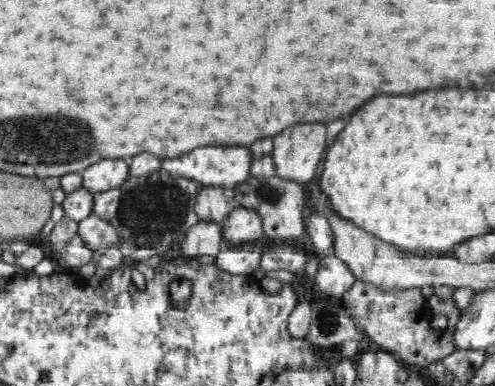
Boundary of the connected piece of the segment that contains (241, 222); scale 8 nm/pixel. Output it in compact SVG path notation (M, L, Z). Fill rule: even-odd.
M240 205L234 206L220 225L223 247L238 246L254 240L260 242L265 238L259 216L254 211L244 209Z

